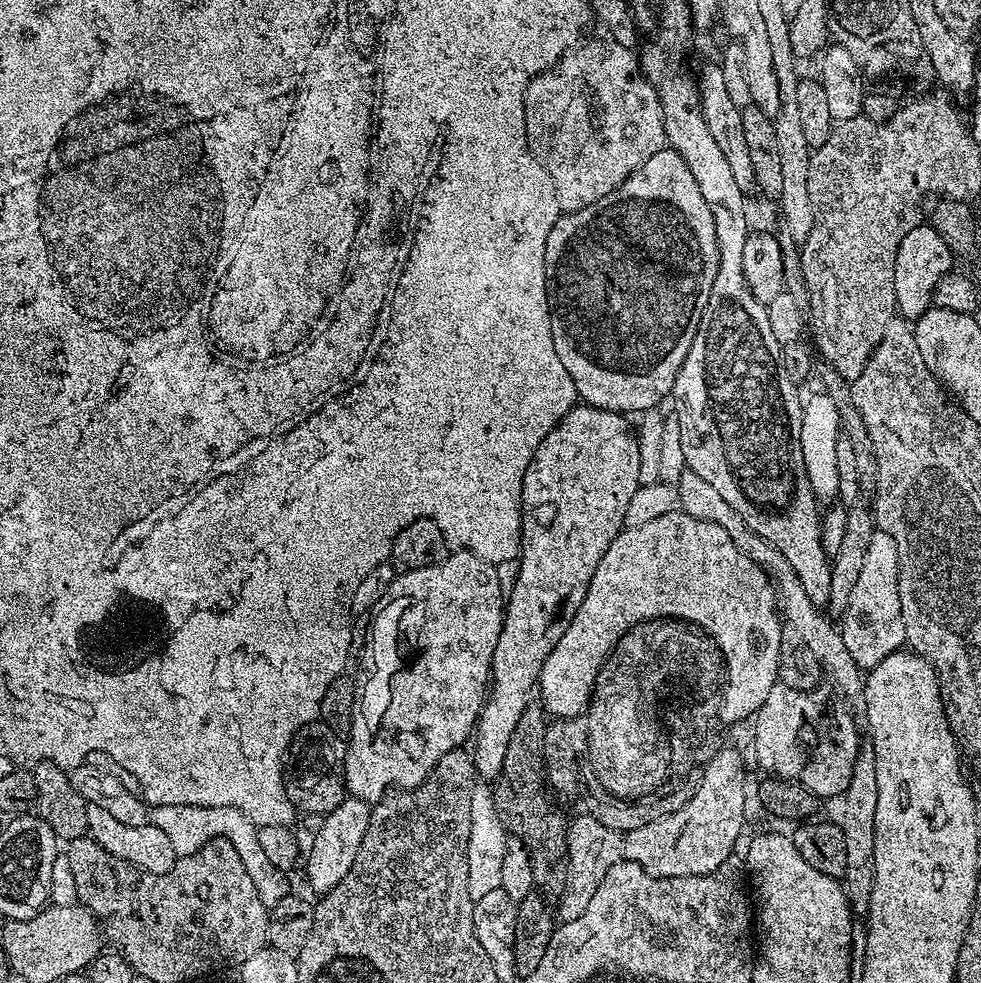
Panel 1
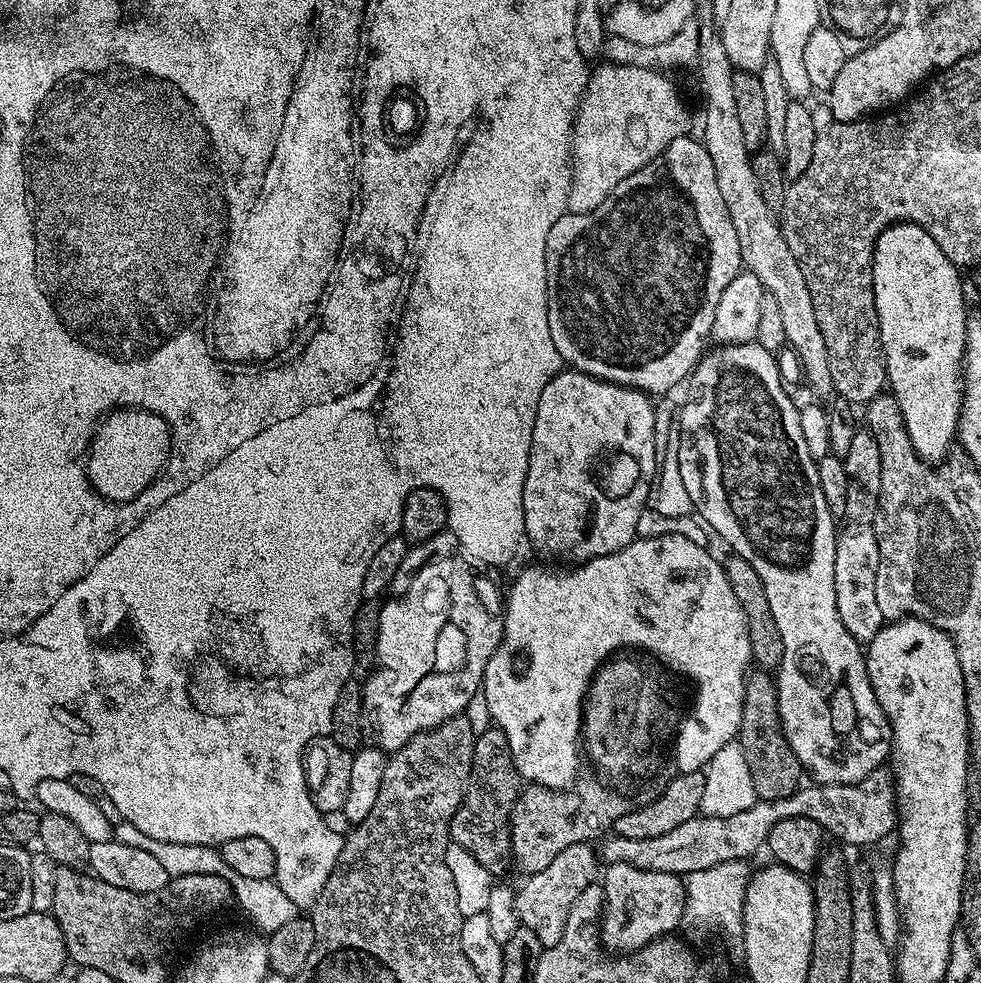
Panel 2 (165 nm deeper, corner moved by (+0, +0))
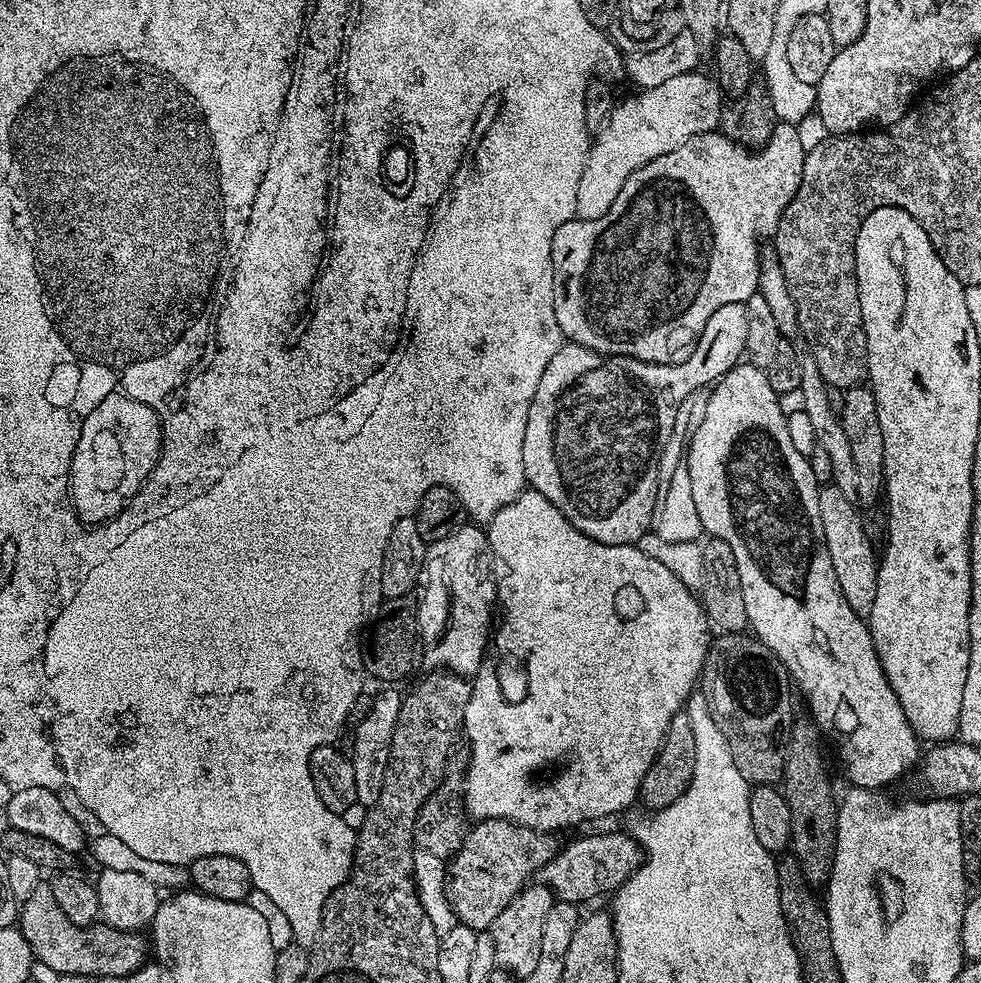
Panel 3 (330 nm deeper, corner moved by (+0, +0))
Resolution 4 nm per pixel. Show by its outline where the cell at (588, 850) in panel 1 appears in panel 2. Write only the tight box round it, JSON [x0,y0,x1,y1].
[516,843,598,949]

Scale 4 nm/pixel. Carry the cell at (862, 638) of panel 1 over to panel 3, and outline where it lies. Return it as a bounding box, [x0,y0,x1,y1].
[818,483,878,618]

